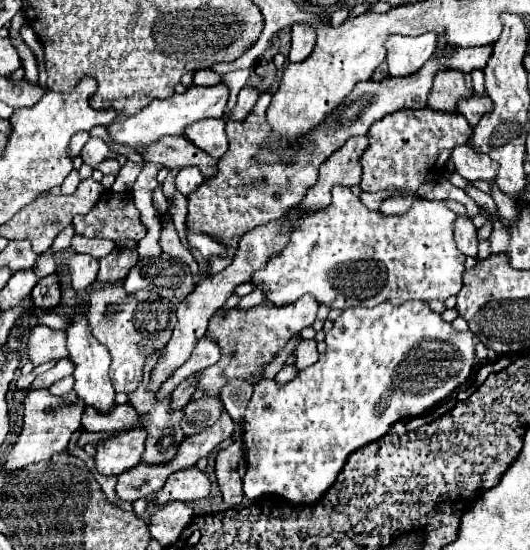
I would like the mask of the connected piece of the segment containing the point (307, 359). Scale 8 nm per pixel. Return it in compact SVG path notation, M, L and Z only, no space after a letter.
M311 339L311 341L299 341L299 345L295 347L293 355L295 355L295 367L297 367L299 371L303 371L305 367L313 365L313 363L319 359L317 341L315 341L315 339Z

